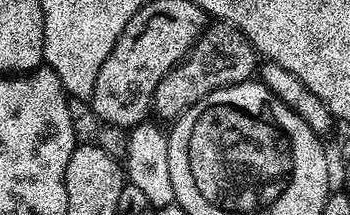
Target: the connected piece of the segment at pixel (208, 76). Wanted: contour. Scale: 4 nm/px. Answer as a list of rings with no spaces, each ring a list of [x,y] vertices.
[[[228,25],[222,28],[222,31],[214,33],[213,39],[209,33],[202,34],[188,55],[165,74],[163,81],[159,81],[153,94],[151,108],[152,114],[158,115],[156,116],[158,120],[176,121],[183,112],[191,109],[191,105],[195,105],[211,92],[236,83],[247,83],[254,78],[259,67],[257,52],[237,28]]]

